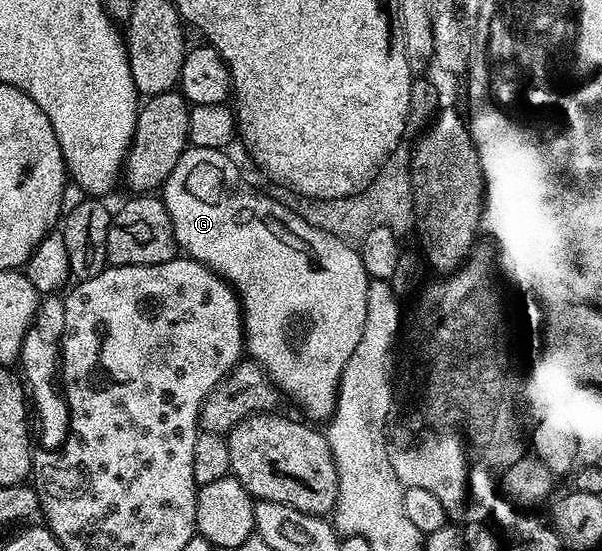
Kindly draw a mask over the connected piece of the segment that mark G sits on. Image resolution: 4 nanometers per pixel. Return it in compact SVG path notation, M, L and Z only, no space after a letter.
M188 146L177 165L173 165L173 173L169 173L161 188L176 244L235 288L243 309L246 354L267 372L286 398L288 395L308 415L308 420L327 421L335 411L345 361L357 349L361 329L365 329L369 276L352 244L305 221L298 210L290 211L278 203L278 198L259 193L243 180L226 150L193 146Z

